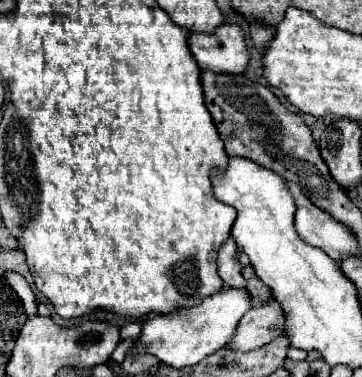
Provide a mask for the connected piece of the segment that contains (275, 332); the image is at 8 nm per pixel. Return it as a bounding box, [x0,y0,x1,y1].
[228,297,286,351]

